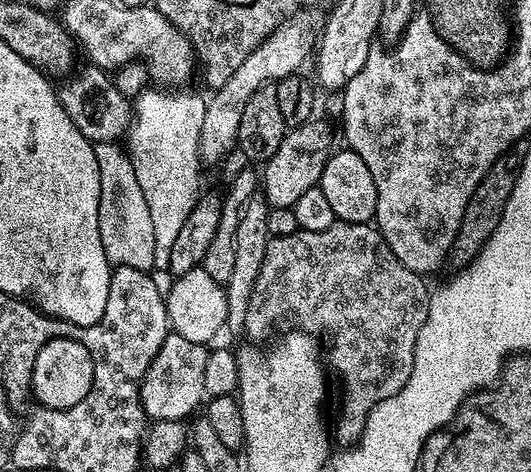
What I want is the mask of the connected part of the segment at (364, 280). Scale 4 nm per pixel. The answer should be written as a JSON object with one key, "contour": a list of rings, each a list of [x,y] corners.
{"contour":[[[337,222],[330,226],[330,230],[318,230],[317,232],[297,231],[289,236],[273,236],[266,246],[266,258],[262,258],[262,270],[258,270],[258,282],[254,282],[254,294],[250,294],[250,306],[246,310],[244,332],[254,339],[251,341],[260,342],[256,340],[266,339],[283,320],[293,320],[302,331],[313,332],[316,336],[324,336],[324,344],[328,347],[329,361],[327,360],[327,363],[330,368],[330,363],[332,363],[333,370],[340,375],[340,388],[344,391],[344,397],[340,400],[340,417],[336,420],[336,436],[334,432],[334,440],[335,443],[337,440],[340,446],[352,446],[364,433],[366,418],[370,414],[370,410],[374,410],[374,406],[378,406],[378,402],[398,394],[398,390],[402,390],[402,386],[406,386],[406,378],[410,378],[414,366],[414,350],[418,342],[418,330],[422,330],[428,313],[430,288],[424,285],[424,280],[425,277],[421,273],[406,270],[406,266],[402,266],[402,262],[398,262],[398,258],[394,258],[394,250],[390,250],[390,246],[382,238],[380,229],[372,224]]]}

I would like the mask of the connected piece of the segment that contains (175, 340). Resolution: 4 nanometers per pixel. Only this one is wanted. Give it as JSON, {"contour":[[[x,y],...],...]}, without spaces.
{"contour":[[[173,330],[169,331],[168,337],[162,342],[162,348],[158,350],[158,354],[150,362],[143,380],[138,385],[140,390],[140,406],[144,410],[145,417],[151,418],[153,421],[187,421],[189,419],[188,415],[199,406],[200,400],[202,404],[202,401],[205,399],[202,373],[206,366],[208,354],[209,349],[205,345],[184,338]]]}

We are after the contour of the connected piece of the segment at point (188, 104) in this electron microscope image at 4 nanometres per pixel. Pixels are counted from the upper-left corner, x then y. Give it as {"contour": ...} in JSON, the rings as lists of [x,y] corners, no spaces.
{"contour":[[[149,86],[140,93],[139,96],[135,97],[134,103],[132,104],[132,124],[127,130],[126,151],[130,162],[134,166],[134,175],[138,178],[138,186],[142,190],[142,195],[146,197],[146,206],[150,206],[150,219],[152,225],[154,225],[154,262],[152,268],[158,270],[167,269],[168,263],[170,262],[170,246],[174,246],[174,241],[178,238],[178,233],[182,230],[182,226],[186,222],[186,218],[190,214],[190,210],[195,207],[198,195],[201,193],[200,189],[200,168],[202,169],[202,161],[200,159],[200,147],[198,146],[198,138],[202,134],[202,118],[206,114],[206,100],[202,95],[195,96],[192,92],[184,92],[188,90],[165,90],[160,86]]]}

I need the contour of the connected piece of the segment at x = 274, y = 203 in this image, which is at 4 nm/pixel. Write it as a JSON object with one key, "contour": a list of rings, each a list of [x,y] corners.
{"contour":[[[312,118],[300,126],[291,127],[278,151],[265,161],[260,174],[260,188],[270,208],[291,208],[308,189],[319,185],[327,154],[331,151],[332,132],[328,123]]]}

